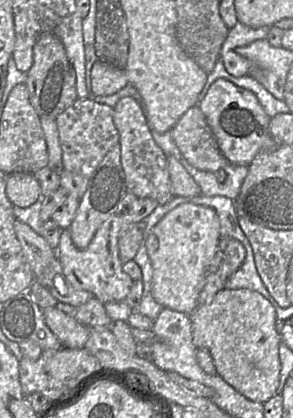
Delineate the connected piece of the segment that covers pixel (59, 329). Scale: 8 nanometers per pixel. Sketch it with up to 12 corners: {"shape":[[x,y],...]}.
{"shape":[[55,307],[43,309],[62,345],[82,349],[89,328]]}

